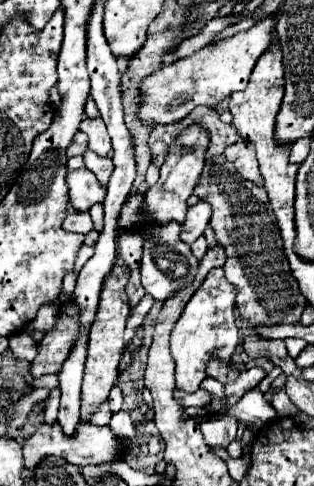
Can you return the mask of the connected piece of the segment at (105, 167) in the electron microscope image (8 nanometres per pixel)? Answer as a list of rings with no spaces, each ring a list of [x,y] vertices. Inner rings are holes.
[[[86,150],[84,152],[84,166],[96,174],[96,178],[102,186],[108,184],[110,176],[112,176],[112,160],[110,158],[100,158],[94,152]]]

